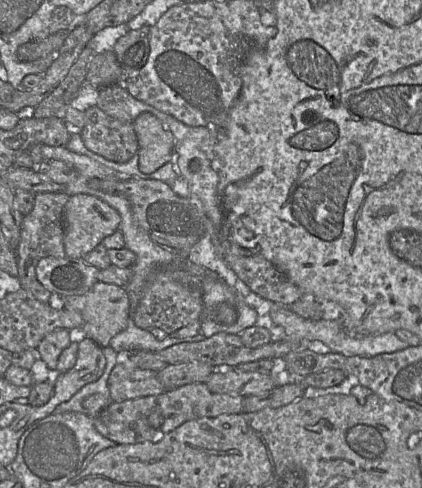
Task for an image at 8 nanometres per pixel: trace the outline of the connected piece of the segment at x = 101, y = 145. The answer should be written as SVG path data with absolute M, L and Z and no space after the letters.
M96 106L84 113L85 124L80 135L88 150L117 163L126 163L138 153L132 122L117 120Z

